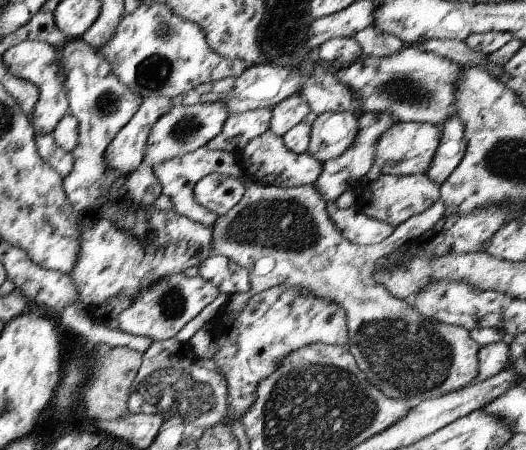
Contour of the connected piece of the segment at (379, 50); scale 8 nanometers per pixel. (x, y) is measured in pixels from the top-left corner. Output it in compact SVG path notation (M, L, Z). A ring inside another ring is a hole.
M369 25L353 37L361 45L363 54L374 57L390 57L397 54L404 42L389 33L380 33L376 27Z

